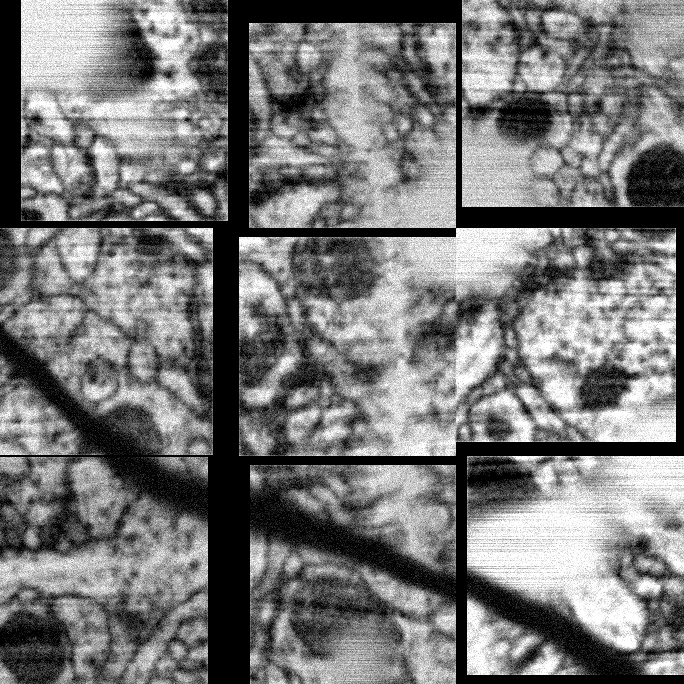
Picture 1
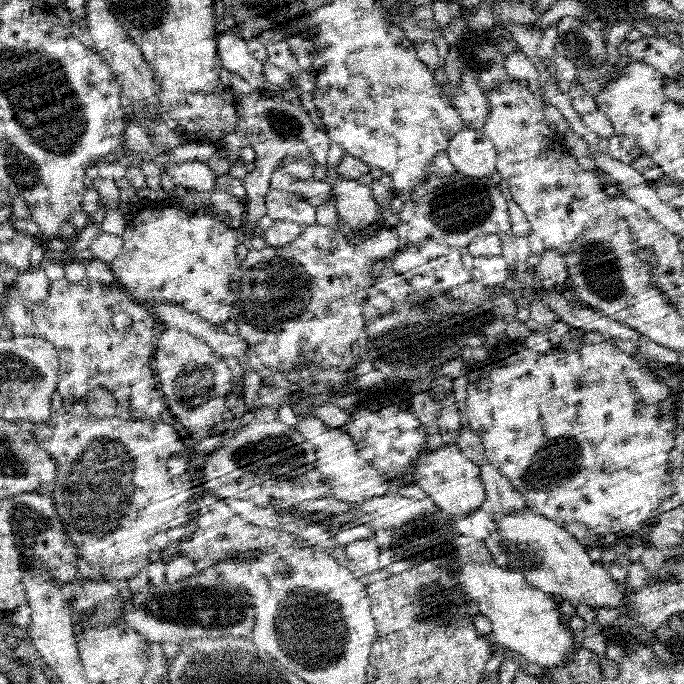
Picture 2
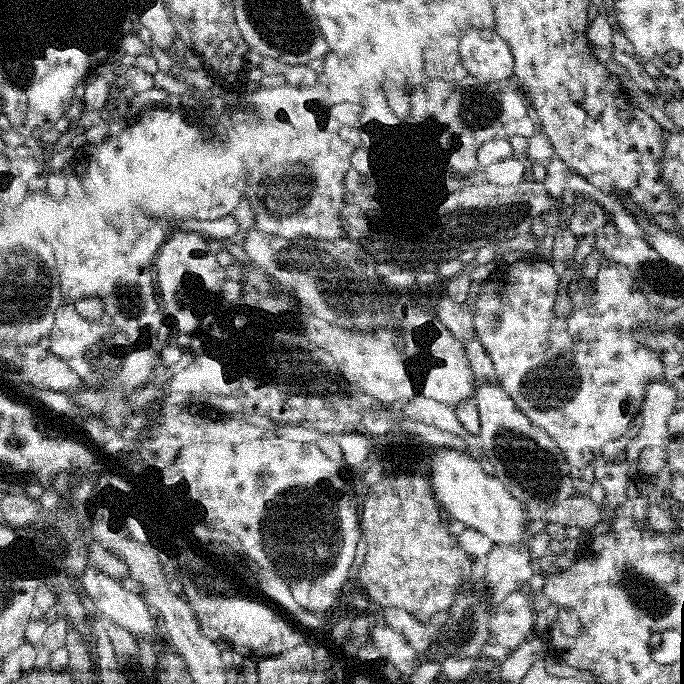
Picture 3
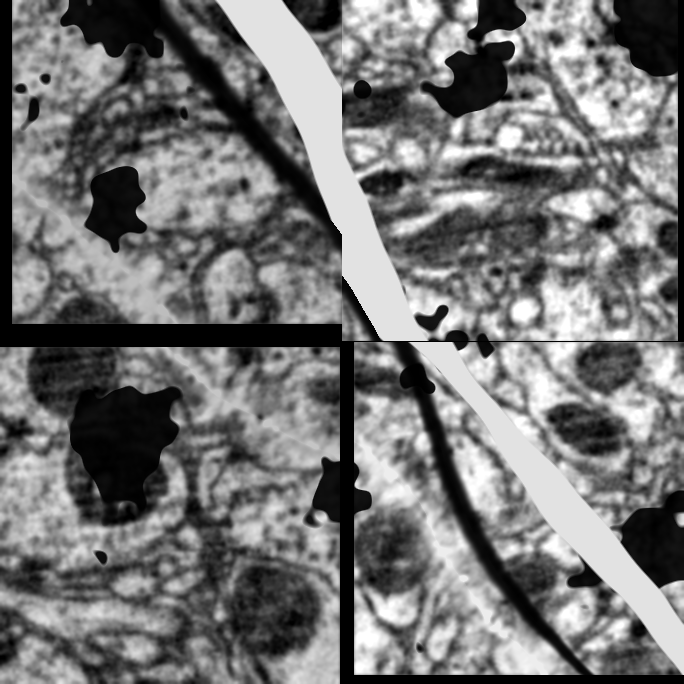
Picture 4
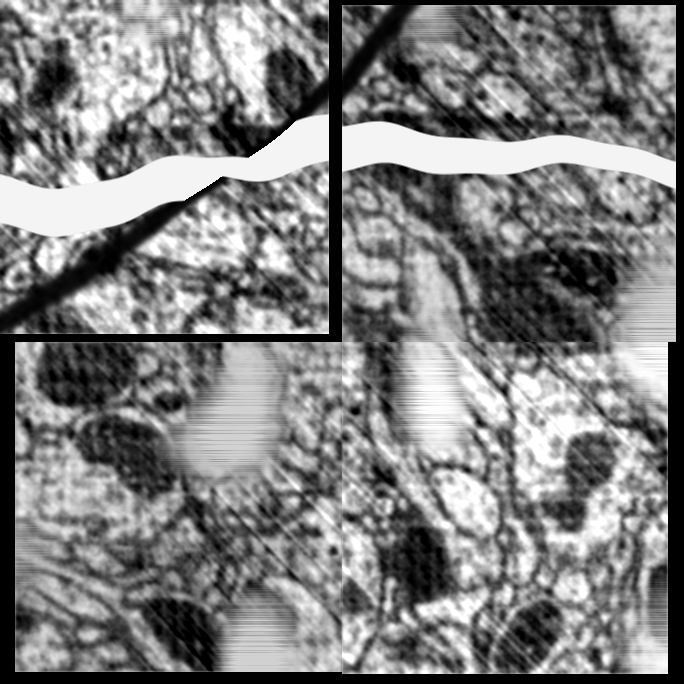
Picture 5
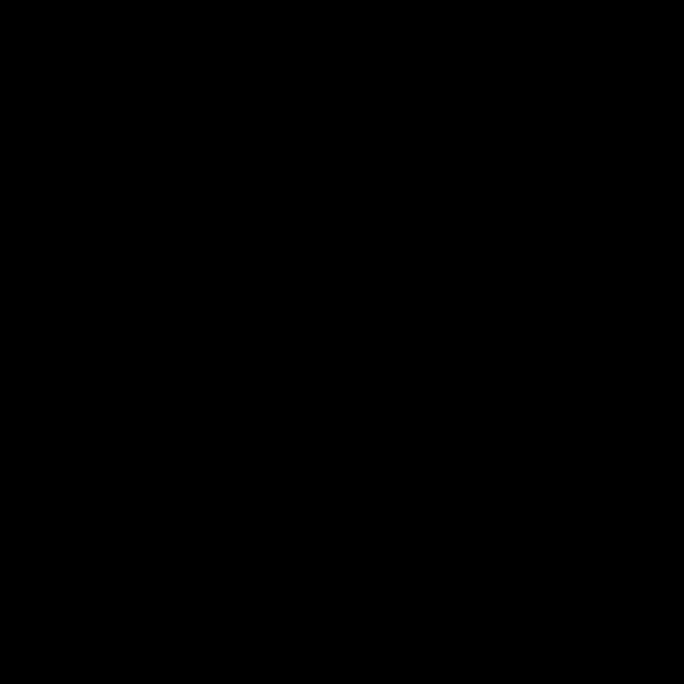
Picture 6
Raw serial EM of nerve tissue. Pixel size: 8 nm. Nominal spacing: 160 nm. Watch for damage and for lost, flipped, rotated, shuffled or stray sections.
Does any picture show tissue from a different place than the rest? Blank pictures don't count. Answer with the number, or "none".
none

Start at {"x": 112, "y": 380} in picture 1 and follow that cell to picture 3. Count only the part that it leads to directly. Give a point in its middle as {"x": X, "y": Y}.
{"x": 116, "y": 263}

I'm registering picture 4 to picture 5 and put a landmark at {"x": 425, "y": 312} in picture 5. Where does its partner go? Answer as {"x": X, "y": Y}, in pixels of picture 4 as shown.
{"x": 413, "y": 243}

